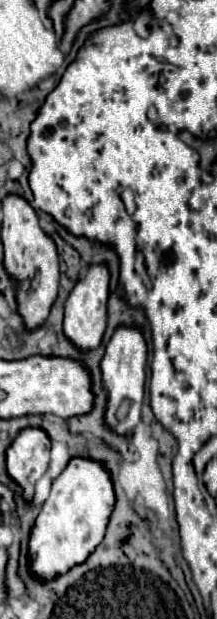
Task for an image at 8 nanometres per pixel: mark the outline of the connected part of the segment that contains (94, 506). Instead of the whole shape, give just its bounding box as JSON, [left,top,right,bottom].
[29,458,115,580]

